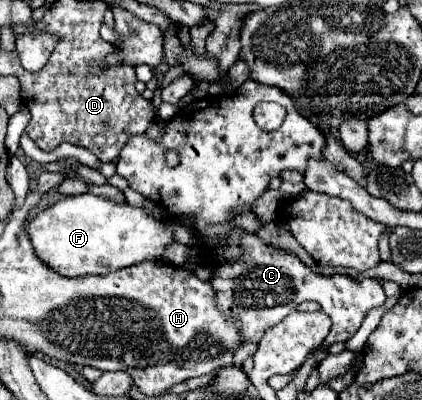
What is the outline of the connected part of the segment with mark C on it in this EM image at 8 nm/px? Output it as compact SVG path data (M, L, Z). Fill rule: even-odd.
M238 226L230 228L224 238L218 238L214 242L200 236L198 250L204 256L204 264L206 260L210 262L214 302L228 320L240 324L242 342L258 344L266 328L276 326L280 318L290 314L298 304L316 300L332 318L332 330L322 344L324 348L328 348L334 342L348 342L360 328L368 310L384 304L386 300L384 288L378 278L350 278L346 274L324 276L316 270L320 268L318 262L314 262L314 266L306 266L296 254L268 246L254 232Z

